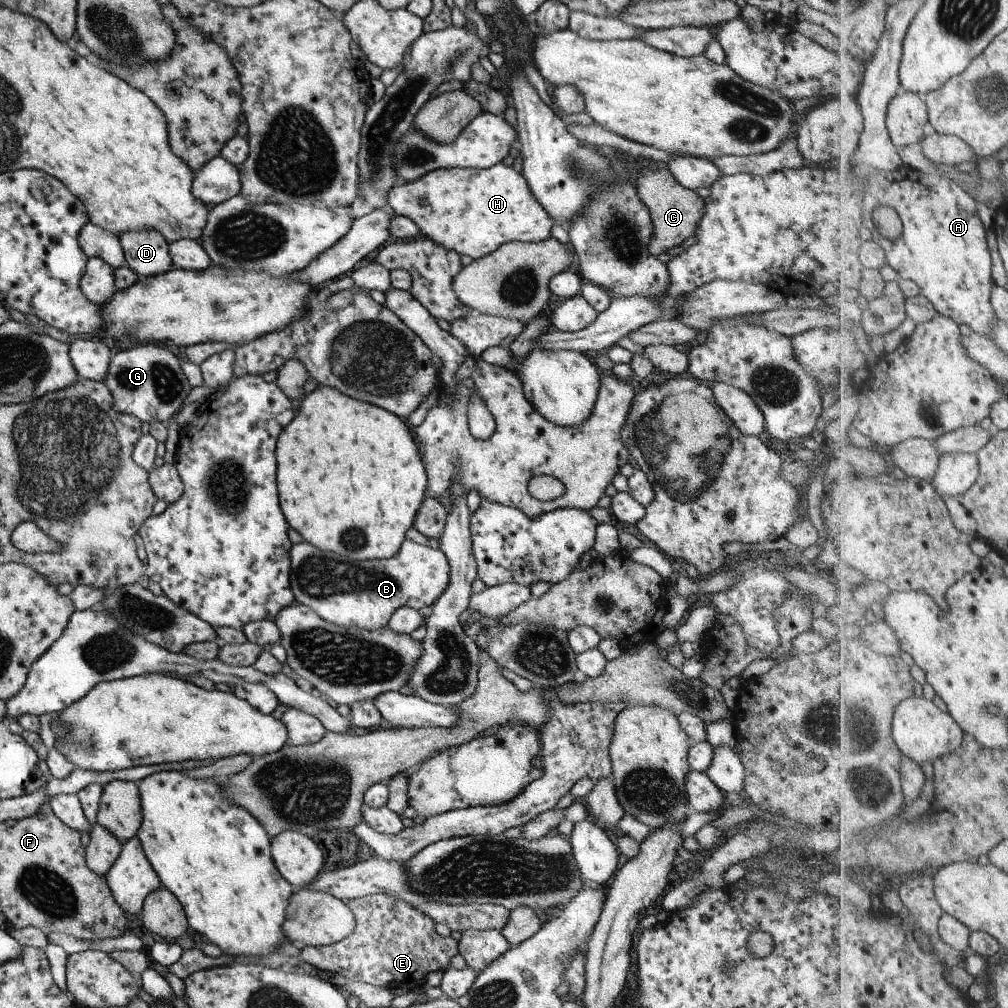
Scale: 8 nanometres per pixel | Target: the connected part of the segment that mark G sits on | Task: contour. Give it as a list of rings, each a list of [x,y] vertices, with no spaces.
[[[147,342],[111,355],[102,383],[111,393],[112,407],[138,418],[139,422],[166,423],[167,418],[179,411],[191,388],[177,359],[165,347]]]

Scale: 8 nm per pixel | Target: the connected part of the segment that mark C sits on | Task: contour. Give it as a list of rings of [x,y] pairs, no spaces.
[[[643,166],[635,178],[636,193],[641,202],[648,208],[650,219],[652,220],[653,229],[653,251],[673,252],[683,240],[693,236],[694,230],[697,228],[699,221],[704,213],[704,202],[695,191],[682,187],[674,178],[669,170],[661,168],[659,170]]]

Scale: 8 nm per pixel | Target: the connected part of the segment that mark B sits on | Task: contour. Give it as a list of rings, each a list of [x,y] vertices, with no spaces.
[[[404,540],[398,553],[384,560],[354,561],[331,551],[322,551],[302,541],[291,544],[289,588],[297,603],[308,606],[320,619],[340,627],[355,627],[368,631],[387,626],[390,616],[402,606],[419,610],[431,606],[434,600],[445,590],[449,578],[449,565],[441,550]]]

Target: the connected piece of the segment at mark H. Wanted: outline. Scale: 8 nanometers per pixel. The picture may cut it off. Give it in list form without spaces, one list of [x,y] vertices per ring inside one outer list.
[[[502,163],[483,170],[435,169],[415,180],[397,182],[386,193],[386,201],[391,212],[413,221],[421,236],[473,261],[509,241],[544,241],[553,226],[553,219],[533,198],[521,173]]]

